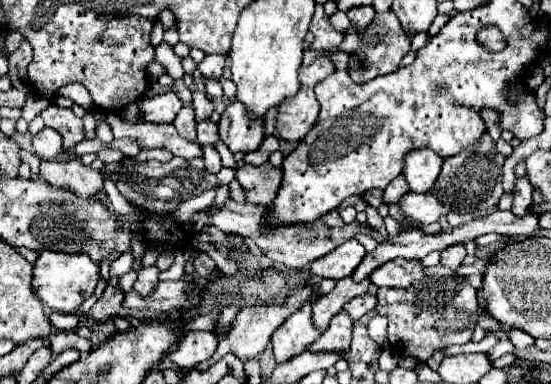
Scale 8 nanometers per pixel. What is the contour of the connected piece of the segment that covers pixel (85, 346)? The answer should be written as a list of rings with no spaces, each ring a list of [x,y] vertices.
[[[61,331],[57,335],[51,335],[49,343],[51,343],[51,349],[57,355],[63,353],[63,351],[67,351],[67,349],[77,349],[81,353],[89,353],[93,349],[93,343],[89,339],[79,337],[75,331]]]

